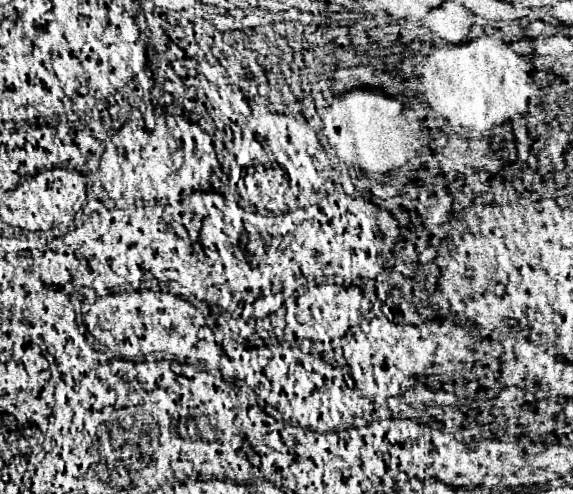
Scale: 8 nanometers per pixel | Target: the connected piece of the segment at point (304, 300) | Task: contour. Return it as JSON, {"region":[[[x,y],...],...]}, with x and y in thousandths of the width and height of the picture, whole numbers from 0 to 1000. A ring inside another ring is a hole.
{"region":[[[541,575],[527,595],[517,599],[513,623],[499,632],[499,652],[520,684],[534,684],[545,692],[579,692],[618,668],[625,644],[632,644],[632,632],[642,619],[646,603],[618,575]]]}

